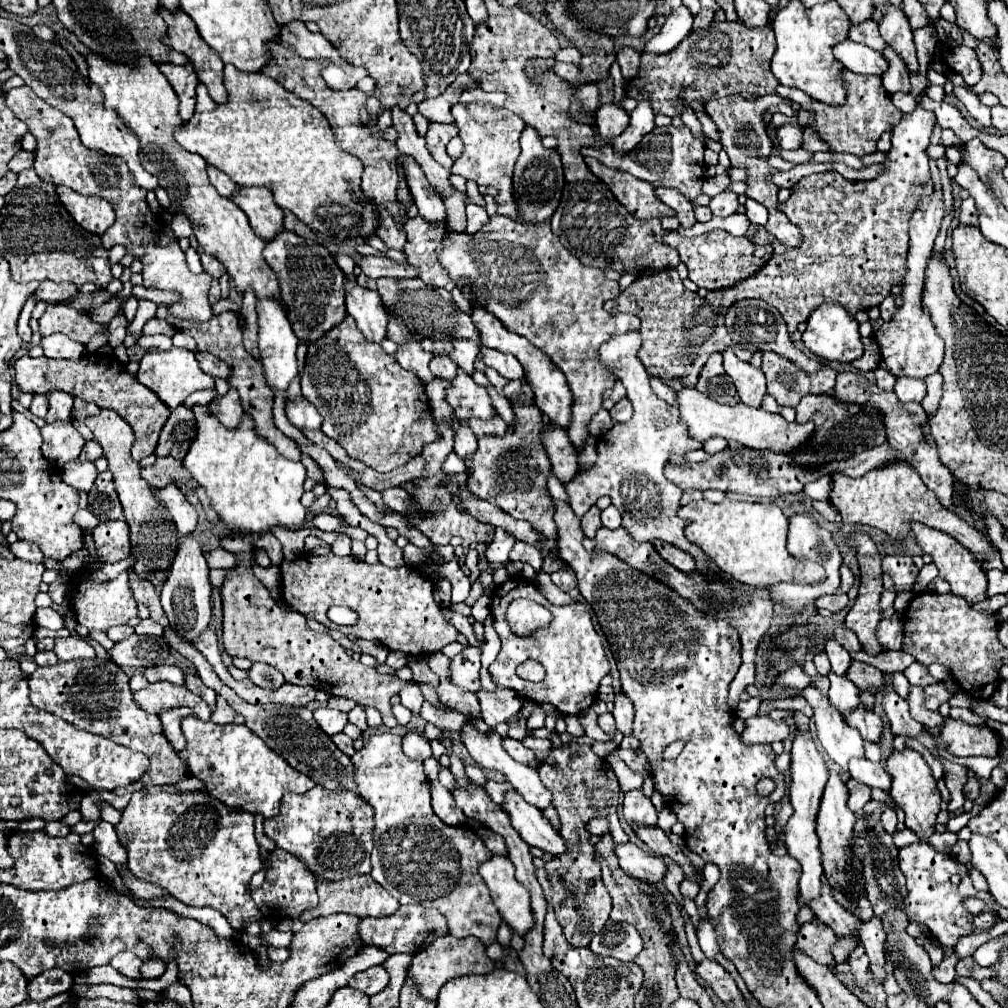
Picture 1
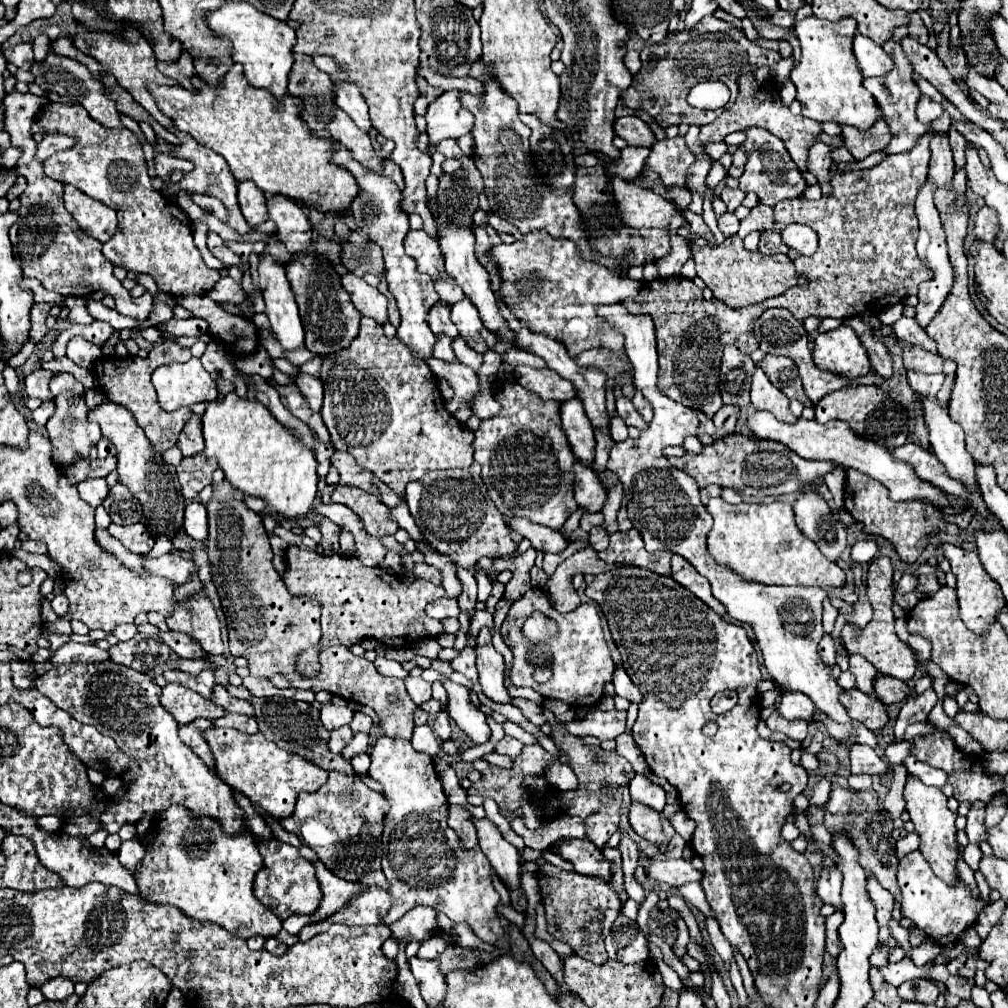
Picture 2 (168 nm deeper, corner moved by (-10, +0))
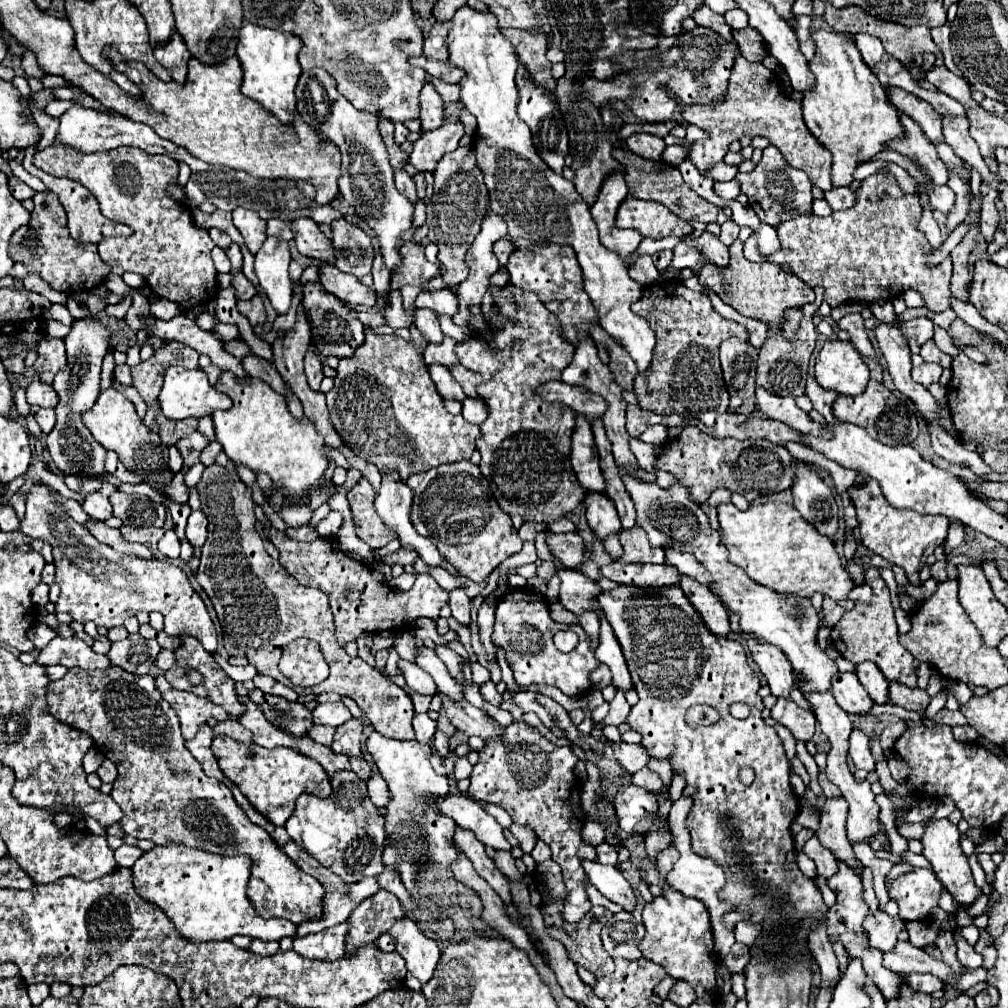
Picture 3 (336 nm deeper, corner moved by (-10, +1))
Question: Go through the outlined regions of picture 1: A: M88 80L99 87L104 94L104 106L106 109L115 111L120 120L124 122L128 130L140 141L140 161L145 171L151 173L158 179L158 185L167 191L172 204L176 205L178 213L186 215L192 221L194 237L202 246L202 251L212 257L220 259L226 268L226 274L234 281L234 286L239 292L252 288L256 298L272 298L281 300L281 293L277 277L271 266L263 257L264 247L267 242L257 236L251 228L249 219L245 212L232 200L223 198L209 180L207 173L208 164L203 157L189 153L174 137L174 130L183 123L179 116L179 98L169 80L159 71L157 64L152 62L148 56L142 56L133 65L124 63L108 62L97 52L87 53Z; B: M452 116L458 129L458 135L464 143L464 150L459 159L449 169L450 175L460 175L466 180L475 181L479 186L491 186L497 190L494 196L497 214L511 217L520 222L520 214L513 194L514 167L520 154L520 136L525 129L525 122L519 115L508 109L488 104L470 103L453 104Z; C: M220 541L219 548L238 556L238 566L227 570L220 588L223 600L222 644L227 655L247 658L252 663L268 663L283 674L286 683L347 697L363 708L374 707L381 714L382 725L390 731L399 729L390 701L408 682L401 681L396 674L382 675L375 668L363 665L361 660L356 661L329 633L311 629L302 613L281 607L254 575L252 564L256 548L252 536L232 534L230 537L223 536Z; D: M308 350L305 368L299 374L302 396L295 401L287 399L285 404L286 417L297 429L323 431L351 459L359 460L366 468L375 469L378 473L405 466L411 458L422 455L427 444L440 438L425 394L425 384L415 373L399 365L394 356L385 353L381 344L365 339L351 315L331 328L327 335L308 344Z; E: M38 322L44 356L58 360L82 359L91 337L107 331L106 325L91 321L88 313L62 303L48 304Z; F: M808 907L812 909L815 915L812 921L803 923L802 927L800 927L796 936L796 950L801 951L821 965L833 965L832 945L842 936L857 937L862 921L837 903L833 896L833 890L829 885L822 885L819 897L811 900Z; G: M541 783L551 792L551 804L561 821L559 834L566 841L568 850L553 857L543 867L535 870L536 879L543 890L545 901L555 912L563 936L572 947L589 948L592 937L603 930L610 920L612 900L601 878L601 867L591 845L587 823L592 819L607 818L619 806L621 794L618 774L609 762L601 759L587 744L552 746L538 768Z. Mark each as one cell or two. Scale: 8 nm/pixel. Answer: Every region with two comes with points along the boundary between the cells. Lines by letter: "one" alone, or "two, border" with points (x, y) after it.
A: one
B: one
C: one
D: two, border (302, 396), (312, 404), (322, 418), (320, 423), (321, 429)
E: two, border (43, 336), (53, 332), (63, 333), (84, 345)
F: two, border (814, 918), (822, 920), (838, 937)
G: one

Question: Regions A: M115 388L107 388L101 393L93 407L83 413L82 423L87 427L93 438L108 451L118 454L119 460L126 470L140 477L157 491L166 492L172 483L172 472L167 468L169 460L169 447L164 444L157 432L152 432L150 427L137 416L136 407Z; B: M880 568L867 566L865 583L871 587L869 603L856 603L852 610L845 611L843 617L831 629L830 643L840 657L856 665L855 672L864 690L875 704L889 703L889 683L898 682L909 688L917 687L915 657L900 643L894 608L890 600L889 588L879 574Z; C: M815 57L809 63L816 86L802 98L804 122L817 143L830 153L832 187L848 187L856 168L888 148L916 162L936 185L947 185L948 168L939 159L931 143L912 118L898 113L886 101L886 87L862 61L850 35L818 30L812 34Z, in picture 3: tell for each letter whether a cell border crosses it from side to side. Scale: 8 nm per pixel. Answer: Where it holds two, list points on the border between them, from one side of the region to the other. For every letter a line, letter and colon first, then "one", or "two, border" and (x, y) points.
A: one
B: two, border (856, 665), (861, 661), (872, 661), (889, 682)
C: two, border (898, 113), (902, 126), (901, 136), (893, 139), (887, 145), (888, 147)

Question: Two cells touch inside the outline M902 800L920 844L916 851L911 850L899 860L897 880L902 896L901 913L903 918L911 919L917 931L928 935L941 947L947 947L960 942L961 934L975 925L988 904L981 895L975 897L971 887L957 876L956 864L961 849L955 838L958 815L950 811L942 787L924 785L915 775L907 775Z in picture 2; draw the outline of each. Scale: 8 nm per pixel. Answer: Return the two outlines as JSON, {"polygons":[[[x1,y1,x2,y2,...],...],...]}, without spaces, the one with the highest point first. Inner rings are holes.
{"polygons":[[[907,775,902,791,902,800,905,802,907,812,909,812,910,821,913,821,914,832,919,835,918,849,921,851,921,855,929,863,935,875,939,876,945,883,953,884,954,880,958,878,956,864,958,851,961,849,955,838,957,834,955,820,958,815,950,811,947,805,948,798,945,797,942,787,924,785,915,775]],[[919,849,911,850,899,860,897,880,902,896,900,907,903,918,911,919,917,931,928,935,941,947,960,942,961,934,975,925,977,917,988,905,981,895,975,897,971,887,962,879,956,878,953,884,941,880]]]}

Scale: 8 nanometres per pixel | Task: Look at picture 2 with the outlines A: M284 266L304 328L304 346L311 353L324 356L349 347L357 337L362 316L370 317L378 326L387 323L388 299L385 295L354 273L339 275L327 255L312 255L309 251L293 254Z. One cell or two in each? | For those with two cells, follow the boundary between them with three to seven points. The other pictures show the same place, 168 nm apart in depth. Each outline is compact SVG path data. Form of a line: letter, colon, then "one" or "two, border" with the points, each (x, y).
A: two, border (342, 277), (340, 279), (341, 285), (349, 295), (354, 308), (361, 316)

